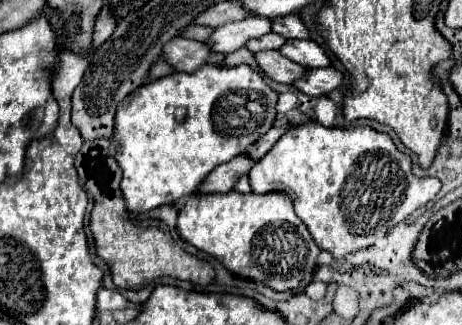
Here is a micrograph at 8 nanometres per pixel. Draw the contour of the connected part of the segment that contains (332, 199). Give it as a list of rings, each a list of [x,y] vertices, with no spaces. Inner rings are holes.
[[[303,123],[289,127],[281,135],[281,139],[271,147],[271,151],[249,169],[247,175],[253,193],[279,191],[293,197],[295,213],[307,225],[315,243],[321,249],[331,251],[335,259],[353,253],[361,247],[373,245],[379,237],[387,235],[389,229],[405,221],[413,211],[431,203],[441,189],[439,179],[419,179],[413,175],[409,155],[397,151],[389,135],[377,133],[369,127],[339,129],[323,127],[319,123]]]

